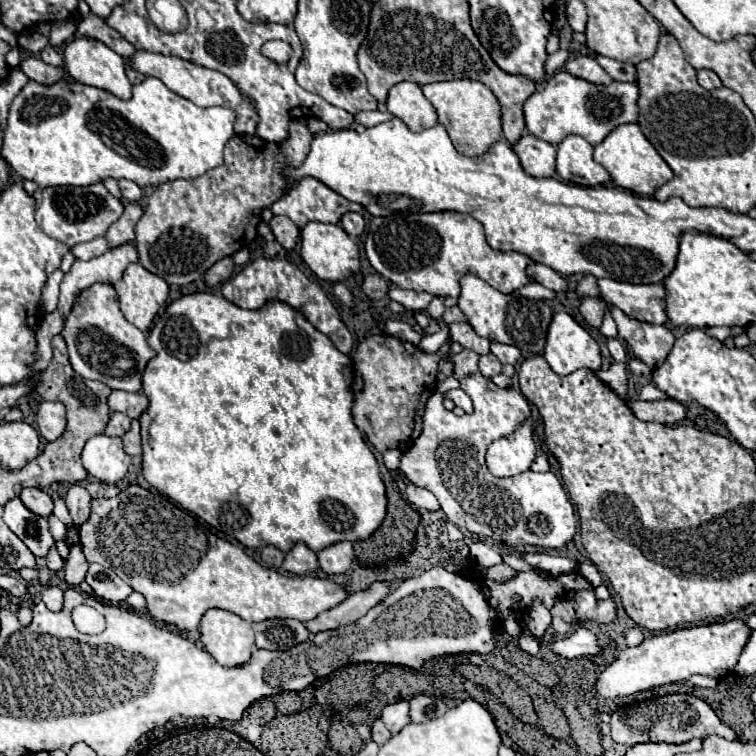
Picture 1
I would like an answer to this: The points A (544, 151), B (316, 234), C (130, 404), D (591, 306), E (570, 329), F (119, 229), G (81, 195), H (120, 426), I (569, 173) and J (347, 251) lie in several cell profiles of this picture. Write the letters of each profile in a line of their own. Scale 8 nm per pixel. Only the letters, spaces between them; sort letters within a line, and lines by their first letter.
A
B J
C
D
E
F
G
H
I

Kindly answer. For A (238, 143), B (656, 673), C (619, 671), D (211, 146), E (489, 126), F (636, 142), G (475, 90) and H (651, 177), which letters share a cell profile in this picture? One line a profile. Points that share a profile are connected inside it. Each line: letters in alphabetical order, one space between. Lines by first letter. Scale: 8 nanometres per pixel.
A
B C
D
E G
F H

